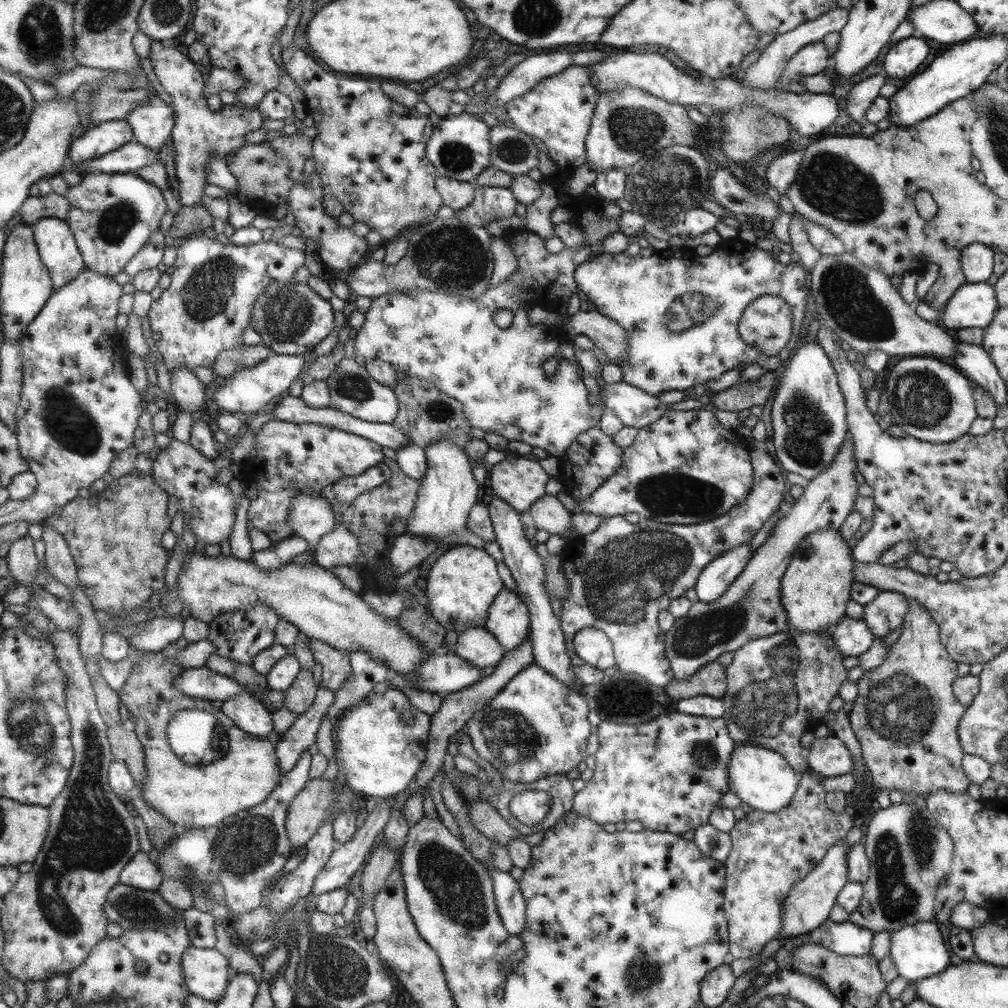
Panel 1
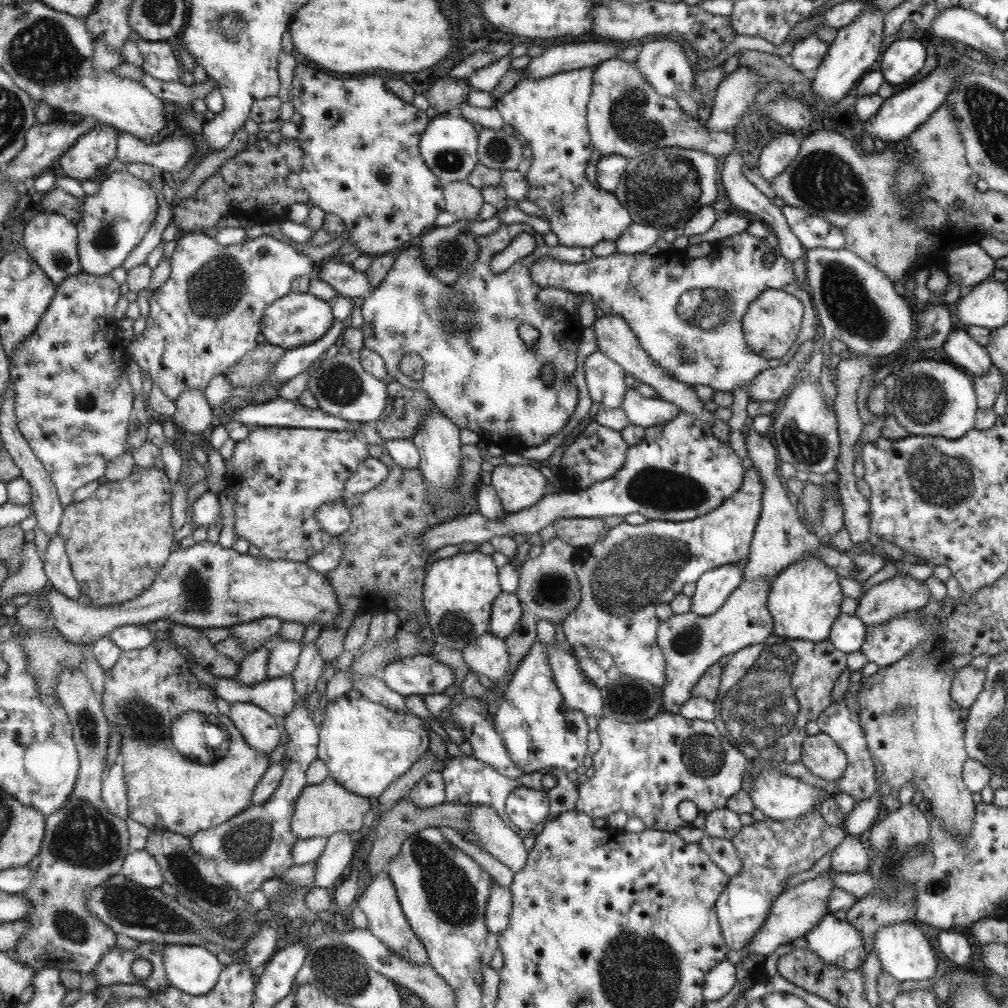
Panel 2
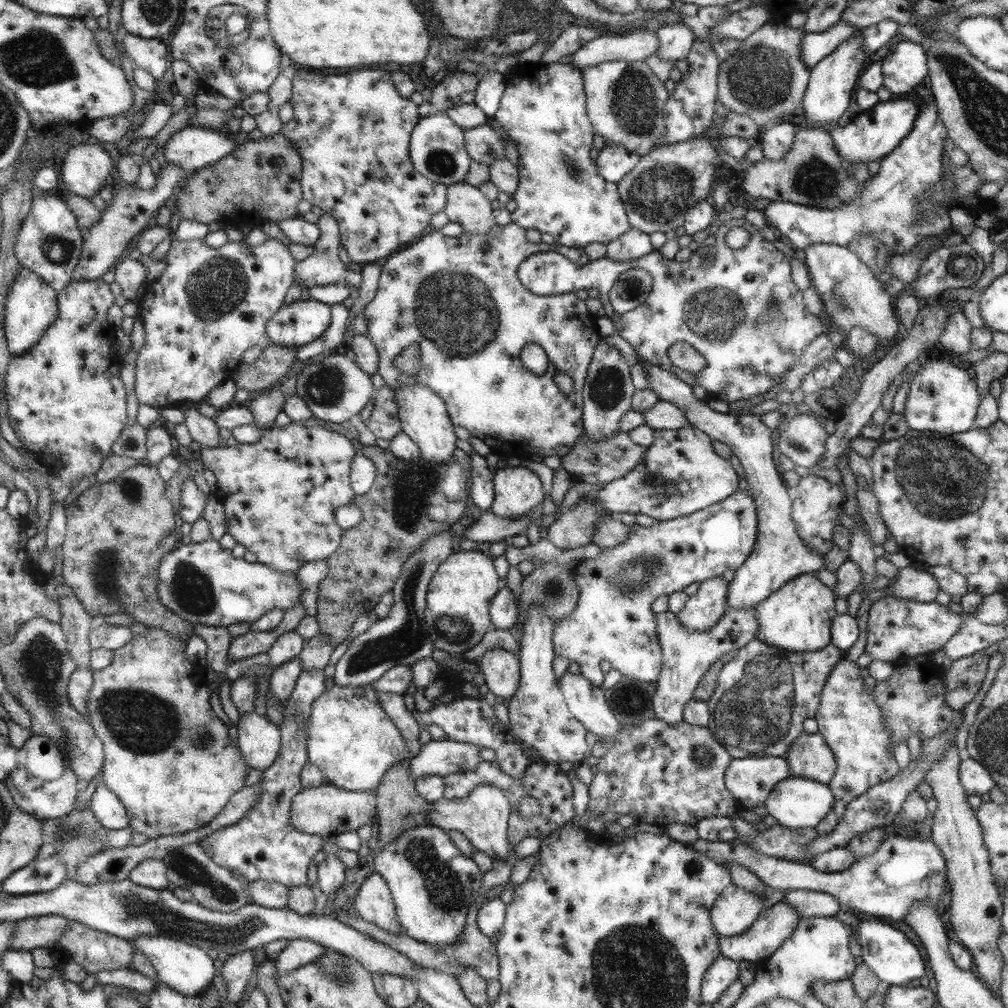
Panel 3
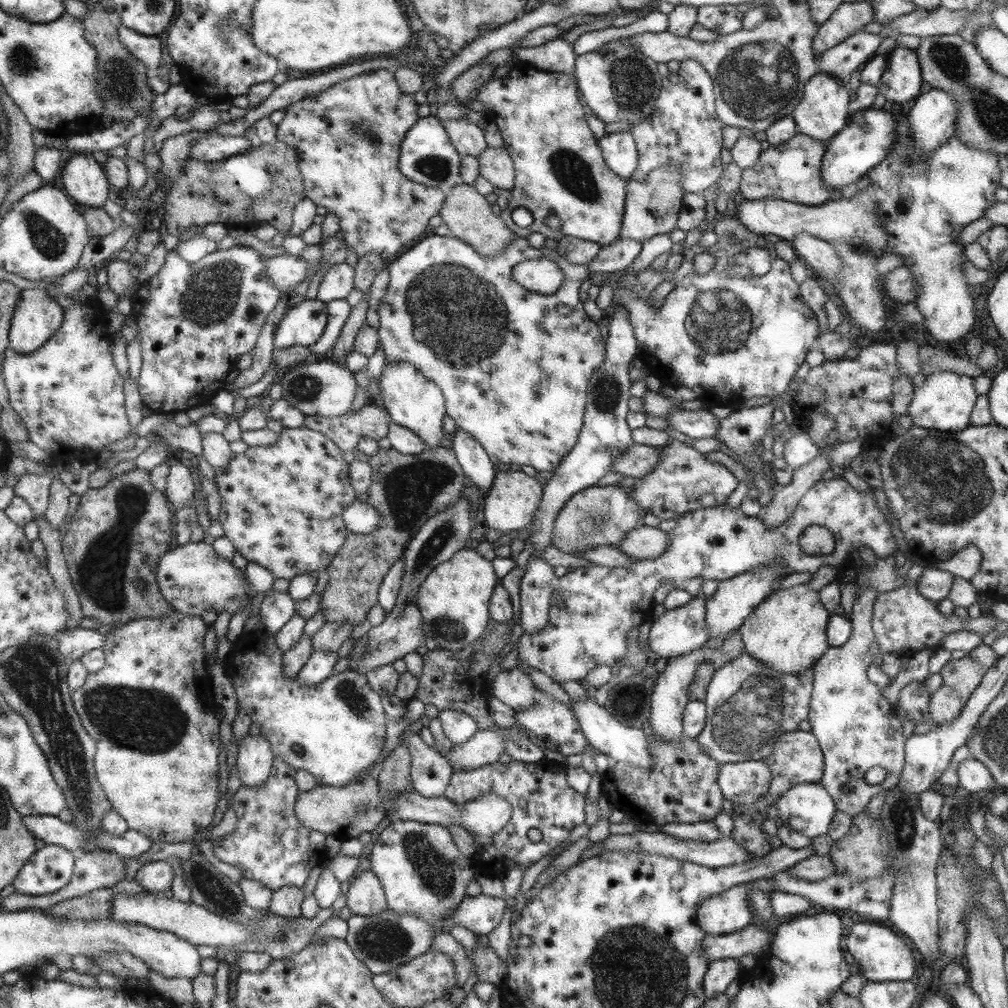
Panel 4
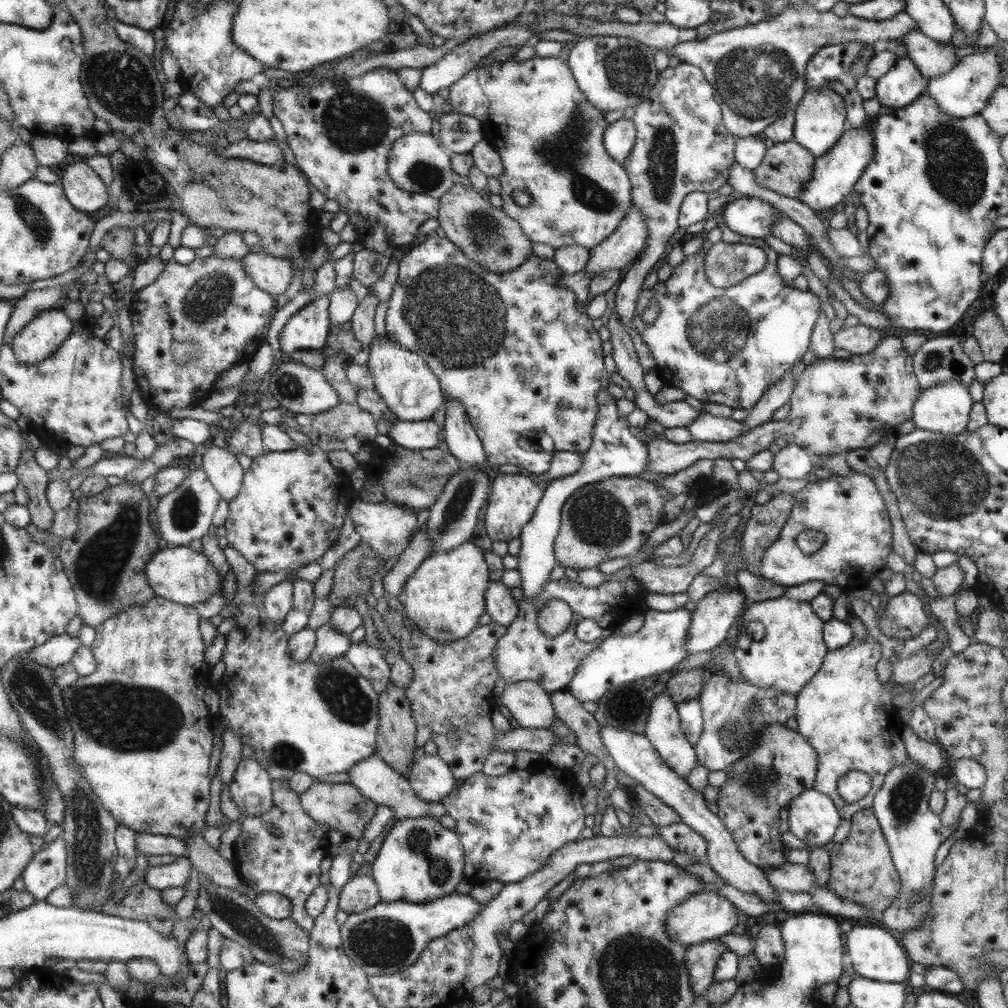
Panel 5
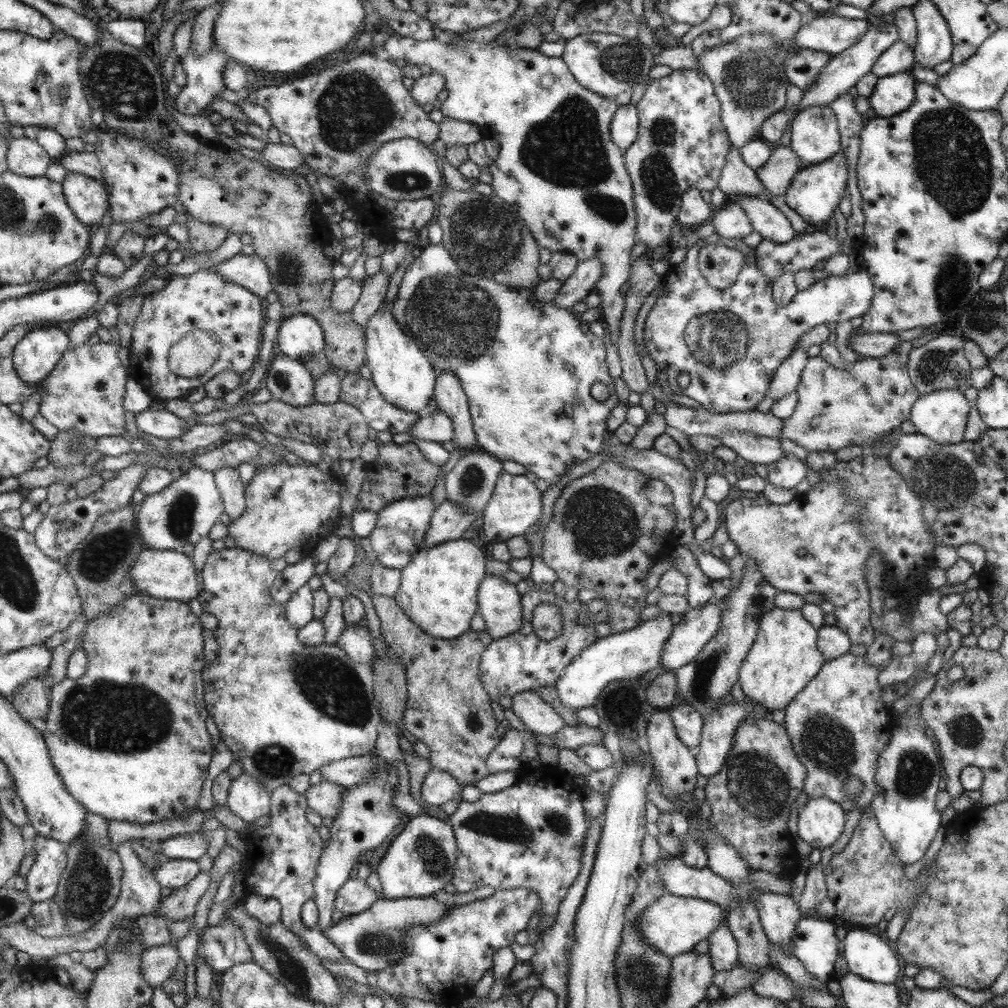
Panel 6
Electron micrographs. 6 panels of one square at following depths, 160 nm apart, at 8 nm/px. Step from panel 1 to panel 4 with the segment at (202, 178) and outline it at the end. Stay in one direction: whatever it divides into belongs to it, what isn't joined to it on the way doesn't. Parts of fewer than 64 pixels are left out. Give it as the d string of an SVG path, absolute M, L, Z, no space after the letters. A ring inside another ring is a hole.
M121 25L118 28L121 42L152 71L159 68L163 56L163 44L156 36L147 36L132 28Z

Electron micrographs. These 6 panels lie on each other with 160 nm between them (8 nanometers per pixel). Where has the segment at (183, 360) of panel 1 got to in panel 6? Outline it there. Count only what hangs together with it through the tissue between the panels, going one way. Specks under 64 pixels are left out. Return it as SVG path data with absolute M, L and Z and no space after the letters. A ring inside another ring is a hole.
M203 269L191 276L175 275L168 279L167 284L160 291L147 294L143 307L137 317L132 335L130 352L130 374L143 386L149 395L163 400L184 398L193 388L205 387L205 384L218 374L226 370L234 370L237 374L245 375L245 370L251 370L251 364L255 362L257 348L259 348L259 326L261 326L261 306L257 300L257 294L243 288L243 285L233 284L226 280L221 272L212 269ZM191 329L201 329L216 332L222 340L222 353L215 366L203 376L197 378L185 378L175 374L170 367L170 350L187 336Z

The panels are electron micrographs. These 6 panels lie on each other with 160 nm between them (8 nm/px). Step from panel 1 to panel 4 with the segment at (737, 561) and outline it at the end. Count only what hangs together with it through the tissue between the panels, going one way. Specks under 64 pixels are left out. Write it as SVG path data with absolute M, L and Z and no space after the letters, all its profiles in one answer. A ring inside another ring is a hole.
M704 596L691 598L687 604L680 608L665 610L659 618L650 619L651 628L647 634L647 647L658 658L675 659L682 655L701 649L710 637L710 630L707 630L706 602Z

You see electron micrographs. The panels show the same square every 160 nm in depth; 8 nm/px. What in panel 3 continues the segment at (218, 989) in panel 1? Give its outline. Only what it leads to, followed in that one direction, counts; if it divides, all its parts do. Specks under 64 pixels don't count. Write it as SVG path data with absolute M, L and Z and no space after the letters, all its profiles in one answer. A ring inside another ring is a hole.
M141 935L132 943L140 950L157 969L159 980L185 996L198 996L200 992L214 980L218 971L213 958L200 946L187 944L180 940L164 936Z

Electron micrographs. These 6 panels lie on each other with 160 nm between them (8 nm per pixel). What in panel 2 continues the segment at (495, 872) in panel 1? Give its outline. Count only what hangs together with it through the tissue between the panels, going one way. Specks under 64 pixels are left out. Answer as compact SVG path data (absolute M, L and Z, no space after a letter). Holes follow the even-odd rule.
M493 881L485 908L485 925L491 934L498 935L509 920L511 893Z

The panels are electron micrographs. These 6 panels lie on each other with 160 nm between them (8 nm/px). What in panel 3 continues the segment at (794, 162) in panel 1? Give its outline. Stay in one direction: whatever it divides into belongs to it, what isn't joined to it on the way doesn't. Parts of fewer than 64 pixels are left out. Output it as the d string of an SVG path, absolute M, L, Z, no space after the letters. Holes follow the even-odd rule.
M785 121L777 122L771 128L763 130L759 138L763 158L769 160L781 159L781 156L791 148L796 131L793 124Z

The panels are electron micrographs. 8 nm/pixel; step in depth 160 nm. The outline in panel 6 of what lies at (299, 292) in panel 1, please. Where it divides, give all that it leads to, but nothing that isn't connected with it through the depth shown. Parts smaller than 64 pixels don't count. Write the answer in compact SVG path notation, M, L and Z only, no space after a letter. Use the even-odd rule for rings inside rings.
M295 314L280 322L277 335L279 356L304 361L322 352L325 334L313 316Z

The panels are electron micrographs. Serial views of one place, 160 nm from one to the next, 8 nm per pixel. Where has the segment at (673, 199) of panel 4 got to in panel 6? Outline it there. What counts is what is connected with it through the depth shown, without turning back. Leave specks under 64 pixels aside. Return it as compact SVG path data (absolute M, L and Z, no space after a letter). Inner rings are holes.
M597 257L579 261L574 266L574 271L561 283L551 303L559 308L571 308L594 289L601 274L602 261Z

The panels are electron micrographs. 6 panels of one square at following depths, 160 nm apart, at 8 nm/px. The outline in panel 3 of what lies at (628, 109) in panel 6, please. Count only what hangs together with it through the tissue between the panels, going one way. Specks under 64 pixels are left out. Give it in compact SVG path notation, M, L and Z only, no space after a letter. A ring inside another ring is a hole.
M606 144L595 159L598 168L598 174L605 181L618 184L623 176L627 175L637 162L640 156L625 150L623 146L617 144Z

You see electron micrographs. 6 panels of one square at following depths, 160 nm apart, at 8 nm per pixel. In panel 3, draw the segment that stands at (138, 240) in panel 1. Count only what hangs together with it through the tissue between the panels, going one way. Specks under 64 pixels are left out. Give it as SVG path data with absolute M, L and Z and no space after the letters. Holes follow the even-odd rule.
M168 162L162 168L156 185L150 191L138 191L133 189L133 184L125 184L125 189L117 193L113 202L109 202L110 207L102 211L102 219L96 222L86 231L83 242L83 257L77 268L74 270L74 280L99 280L103 274L113 270L117 264L117 258L127 252L127 244L132 244L133 236L142 234L153 226L153 220L158 208L173 196L175 186L180 187L181 181L187 176L187 171L173 162Z

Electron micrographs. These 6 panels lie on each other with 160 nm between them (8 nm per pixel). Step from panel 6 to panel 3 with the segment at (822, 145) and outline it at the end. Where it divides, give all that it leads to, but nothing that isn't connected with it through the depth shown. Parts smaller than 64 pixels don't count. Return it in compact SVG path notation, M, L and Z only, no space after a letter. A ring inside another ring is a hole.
M856 29L856 33L849 40L839 44L829 56L810 69L809 82L806 84L806 92L801 104L803 116L809 124L813 124L813 127L827 128L828 125L837 122L843 110L849 106L855 80L863 70L863 61L867 56L866 49L862 48L861 32Z

